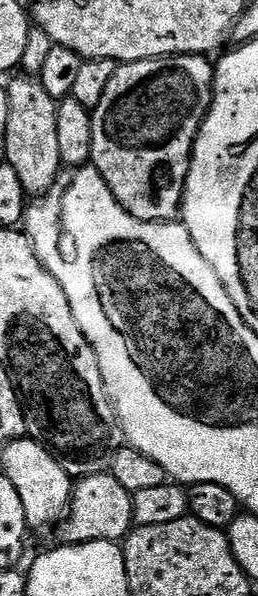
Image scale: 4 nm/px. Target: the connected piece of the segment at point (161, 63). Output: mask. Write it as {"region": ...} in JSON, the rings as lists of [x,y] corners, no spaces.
{"region":[[[186,53],[180,57],[158,57],[120,64],[101,103],[91,115],[93,151],[90,164],[105,179],[113,199],[142,221],[174,221],[183,208],[183,192],[191,166],[191,152],[215,92],[215,71],[206,56]]]}

